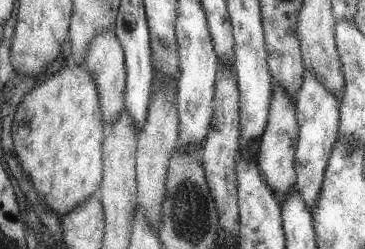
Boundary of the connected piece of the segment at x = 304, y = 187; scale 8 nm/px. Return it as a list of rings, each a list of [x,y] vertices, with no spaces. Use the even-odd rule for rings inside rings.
[[[306,70],[298,92],[293,95],[293,104],[298,122],[295,186],[306,204],[306,210],[312,214],[312,206],[316,204],[318,194],[321,193],[322,178],[328,165],[330,150],[333,150],[334,142],[337,141],[340,125],[339,97],[334,96],[314,72]]]

